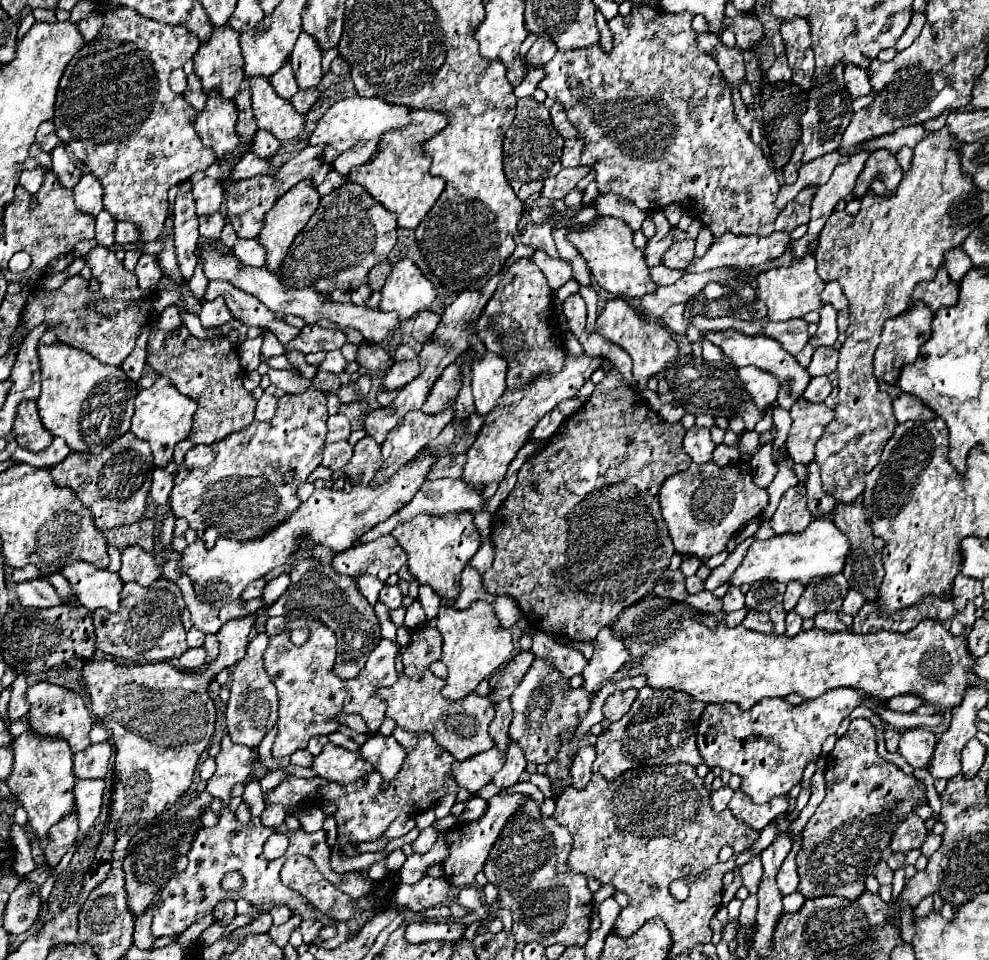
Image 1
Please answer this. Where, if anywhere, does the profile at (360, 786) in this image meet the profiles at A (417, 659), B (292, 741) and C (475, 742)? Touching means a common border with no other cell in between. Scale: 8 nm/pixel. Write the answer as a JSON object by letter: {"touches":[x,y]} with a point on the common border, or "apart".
{"A":"apart","B":"apart","C":{"touches":[438,743]}}

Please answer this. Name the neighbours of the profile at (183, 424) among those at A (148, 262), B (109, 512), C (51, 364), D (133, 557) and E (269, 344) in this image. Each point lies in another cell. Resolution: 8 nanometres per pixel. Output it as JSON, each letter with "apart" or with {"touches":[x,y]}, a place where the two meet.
{"A":"apart","B":{"touches":[145,442]},"C":{"touches":[133,409]},"D":"apart","E":"apart"}

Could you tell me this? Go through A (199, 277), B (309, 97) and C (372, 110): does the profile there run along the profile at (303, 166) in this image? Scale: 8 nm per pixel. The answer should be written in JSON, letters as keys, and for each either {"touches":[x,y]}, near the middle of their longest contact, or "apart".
{"A":"apart","B":"apart","C":{"touches":[323,151]}}

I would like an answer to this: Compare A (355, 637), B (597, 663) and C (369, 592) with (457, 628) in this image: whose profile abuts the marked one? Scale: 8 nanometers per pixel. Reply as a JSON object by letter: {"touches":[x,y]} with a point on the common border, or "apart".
{"A":"apart","B":"apart","C":"apart"}

